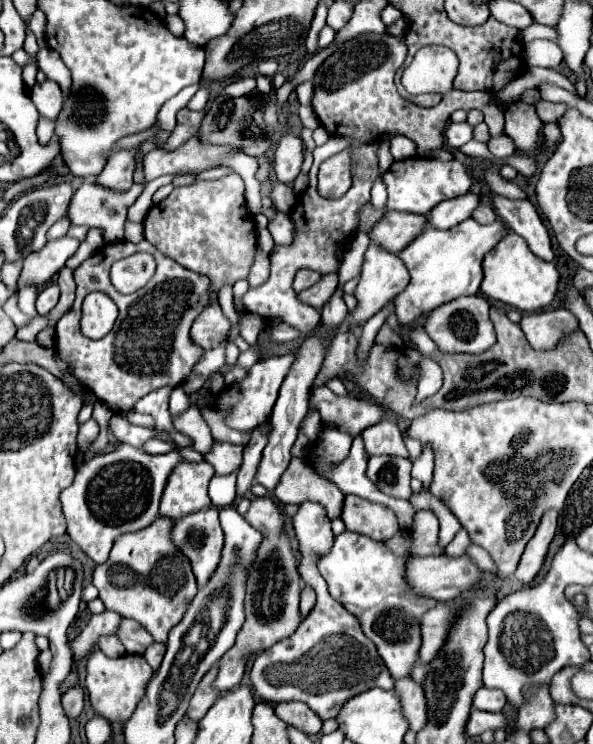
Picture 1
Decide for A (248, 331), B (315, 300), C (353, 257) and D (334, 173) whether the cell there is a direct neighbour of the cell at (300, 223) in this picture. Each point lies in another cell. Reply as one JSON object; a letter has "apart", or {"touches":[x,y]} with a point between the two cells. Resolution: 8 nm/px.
{"A":{"touches":[257,315]},"B":{"touches":[306,303]},"C":{"touches":[349,240]},"D":{"touches":[350,175]}}

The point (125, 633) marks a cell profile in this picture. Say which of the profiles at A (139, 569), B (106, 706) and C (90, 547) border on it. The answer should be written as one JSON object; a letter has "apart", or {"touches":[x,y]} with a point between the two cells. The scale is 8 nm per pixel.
{"A":{"touches":[142,626]},"B":{"touches":[134,653]},"C":"apart"}

